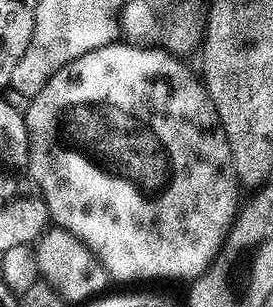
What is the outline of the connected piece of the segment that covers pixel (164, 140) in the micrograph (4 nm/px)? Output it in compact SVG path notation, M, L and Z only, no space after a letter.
M129 41L108 43L106 47L83 53L83 57L63 65L63 69L56 71L47 81L47 85L43 85L41 92L28 100L29 108L24 108L23 111L29 134L27 174L46 203L49 219L64 231L70 231L72 235L79 237L79 241L83 241L83 245L92 251L94 257L103 265L114 284L149 285L153 283L152 279L198 279L217 258L225 244L229 228L239 215L239 184L225 130L221 128L217 110L205 90L204 82L198 76L196 79L192 69L181 63L184 62L178 56L170 55L160 47L134 45Z

